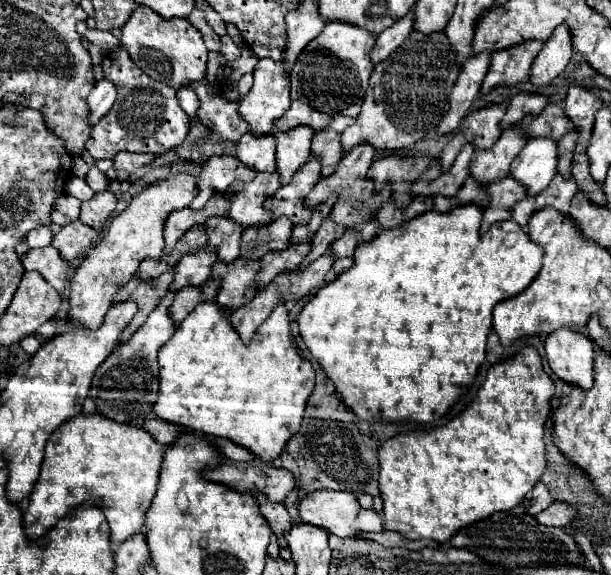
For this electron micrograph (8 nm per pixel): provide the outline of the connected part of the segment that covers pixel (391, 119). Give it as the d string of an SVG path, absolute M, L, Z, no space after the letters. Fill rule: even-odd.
M412 31L408 39L400 45L400 49L394 49L392 55L384 61L380 61L370 77L370 87L362 103L362 111L356 117L356 123L350 125L342 133L342 147L344 151L350 151L358 143L370 143L376 149L412 149L418 141L432 137L438 129L438 123L444 117L444 111L448 111L448 97L456 85L460 73L460 65L456 61L456 51L452 49L446 33L420 33Z

